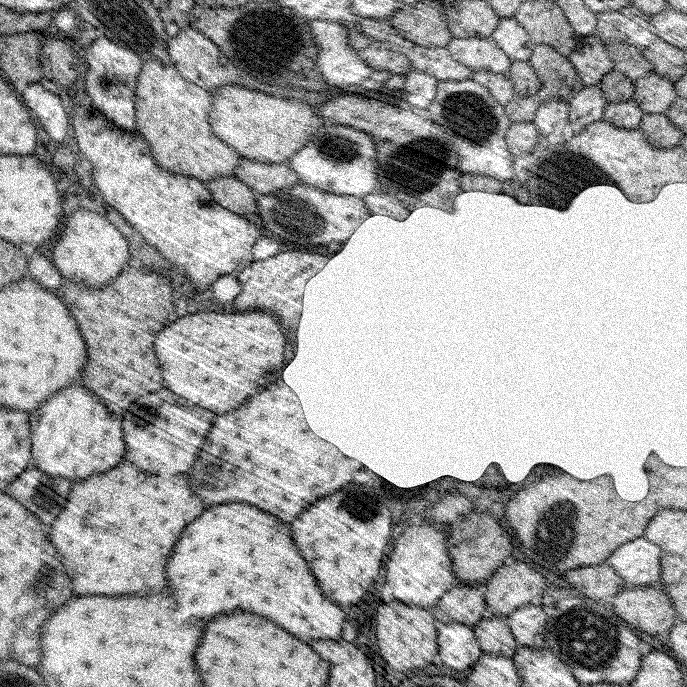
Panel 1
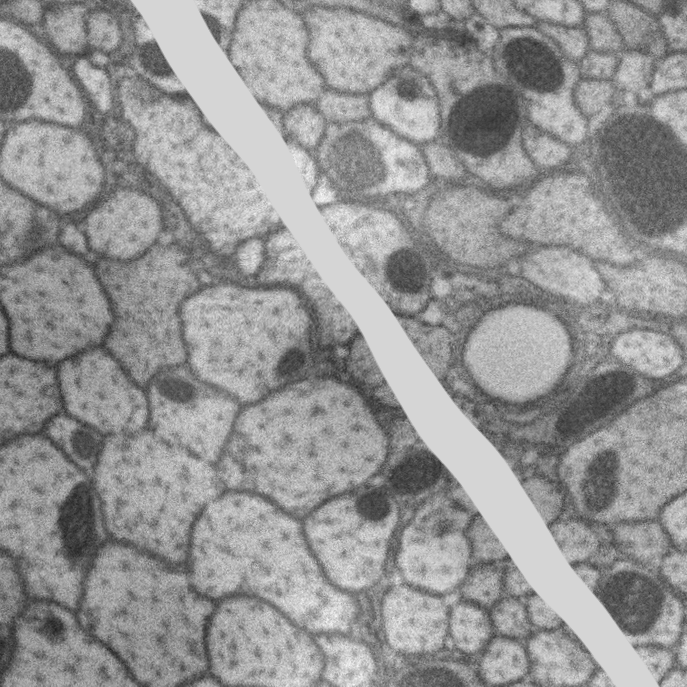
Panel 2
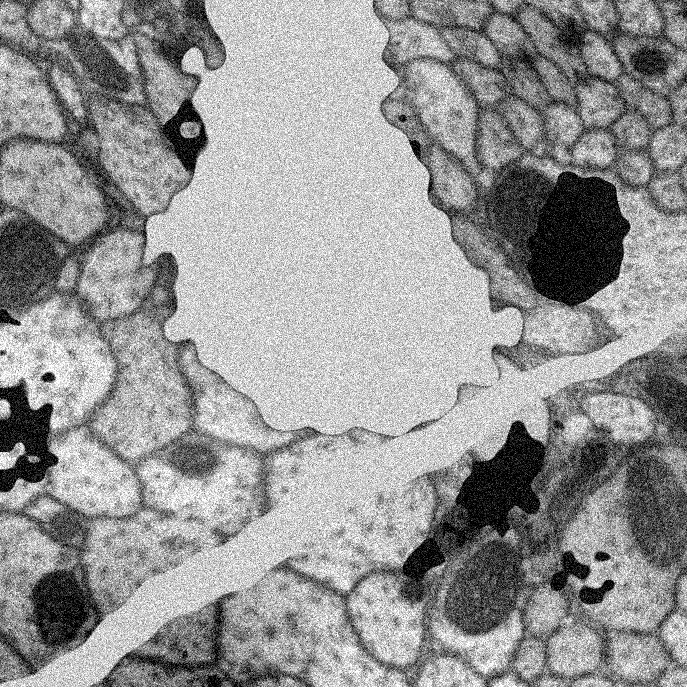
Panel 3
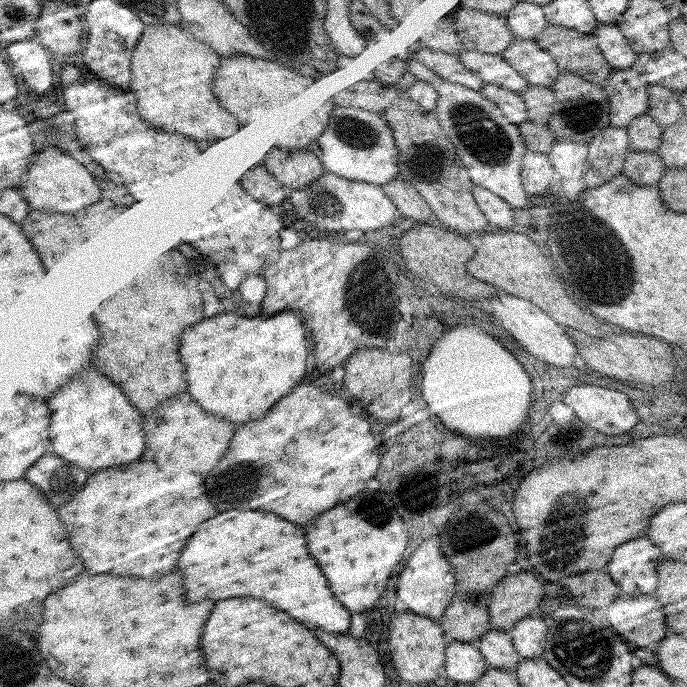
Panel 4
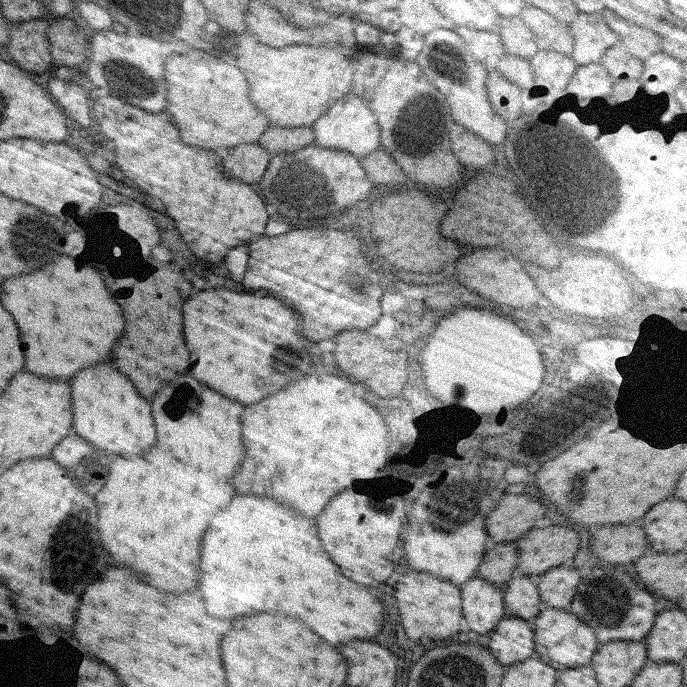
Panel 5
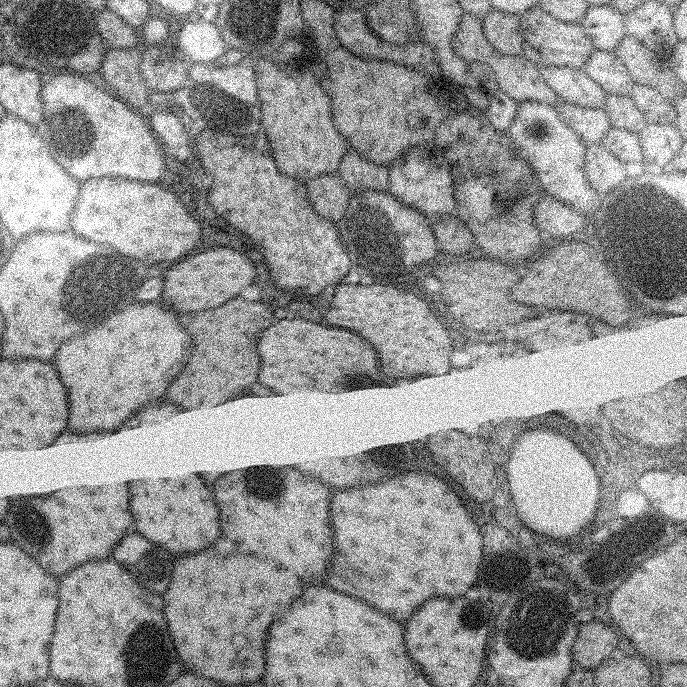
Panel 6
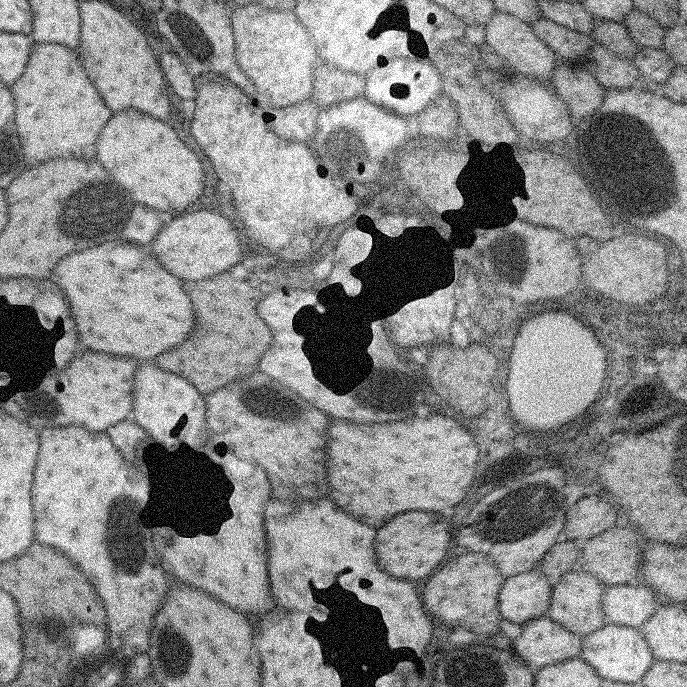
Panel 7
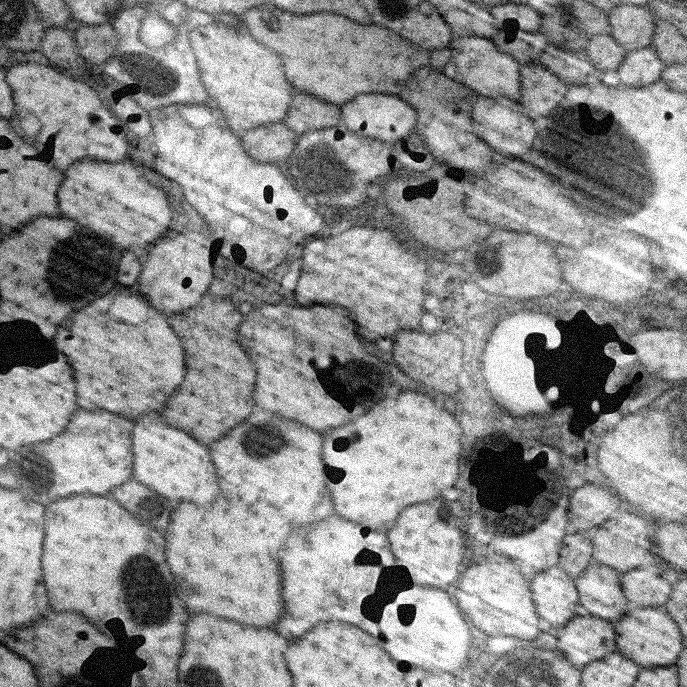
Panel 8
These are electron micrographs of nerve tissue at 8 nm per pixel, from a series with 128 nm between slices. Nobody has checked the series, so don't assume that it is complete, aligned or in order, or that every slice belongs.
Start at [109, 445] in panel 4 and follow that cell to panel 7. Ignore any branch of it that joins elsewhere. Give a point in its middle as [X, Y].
[166, 405]

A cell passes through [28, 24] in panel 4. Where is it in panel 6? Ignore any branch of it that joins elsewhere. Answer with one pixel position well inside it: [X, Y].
[120, 69]

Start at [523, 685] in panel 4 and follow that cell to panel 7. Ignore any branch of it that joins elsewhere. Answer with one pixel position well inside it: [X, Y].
[619, 655]

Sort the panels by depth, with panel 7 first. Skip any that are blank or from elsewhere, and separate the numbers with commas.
7, 8, 3, 6, 5, 2, 1, 4

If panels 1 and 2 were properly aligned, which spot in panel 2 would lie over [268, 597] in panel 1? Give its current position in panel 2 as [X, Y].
[270, 580]

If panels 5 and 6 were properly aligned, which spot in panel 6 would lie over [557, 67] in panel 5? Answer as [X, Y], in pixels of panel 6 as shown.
[665, 143]

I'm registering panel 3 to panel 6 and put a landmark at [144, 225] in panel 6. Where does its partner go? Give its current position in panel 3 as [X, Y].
[52, 189]

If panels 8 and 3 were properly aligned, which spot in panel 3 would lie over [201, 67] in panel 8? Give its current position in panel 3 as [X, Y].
[141, 74]

